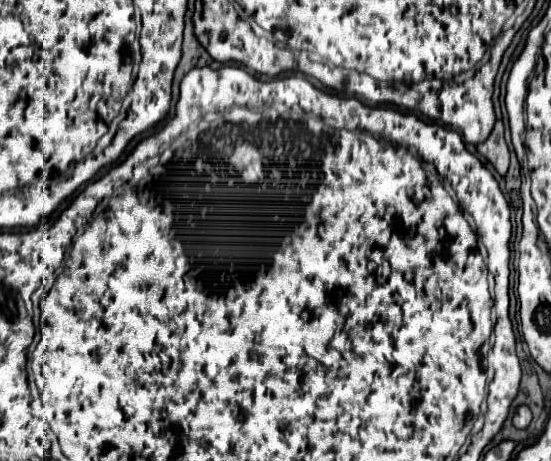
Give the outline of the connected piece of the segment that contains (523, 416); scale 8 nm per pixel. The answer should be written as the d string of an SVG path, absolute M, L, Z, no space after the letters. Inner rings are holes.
M519 406L513 416L513 426L519 430L525 430L531 424L531 410L527 406Z

